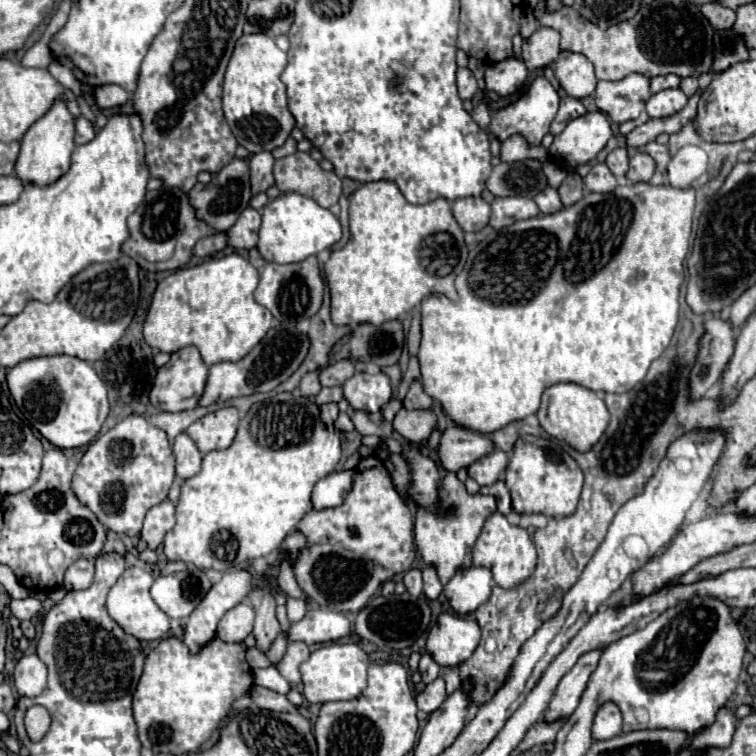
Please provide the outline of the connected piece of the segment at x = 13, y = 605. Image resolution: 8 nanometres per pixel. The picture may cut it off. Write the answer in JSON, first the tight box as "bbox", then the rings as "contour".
{"bbox":[9,598,40,620],"contour":[[[34,598],[12,599],[9,608],[18,620],[32,620],[34,614],[40,610],[40,600],[34,600]]]}

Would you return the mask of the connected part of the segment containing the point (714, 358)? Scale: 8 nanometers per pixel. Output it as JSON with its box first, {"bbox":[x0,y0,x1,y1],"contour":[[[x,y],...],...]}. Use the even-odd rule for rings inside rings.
{"bbox":[692,314,734,396],"contour":[[[716,314],[706,316],[706,334],[700,348],[700,360],[692,370],[692,396],[704,396],[708,388],[720,382],[722,372],[734,354],[734,326]]]}

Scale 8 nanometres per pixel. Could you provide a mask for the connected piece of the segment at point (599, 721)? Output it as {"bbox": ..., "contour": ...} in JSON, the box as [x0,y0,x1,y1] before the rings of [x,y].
{"bbox":[592,702,622,740],"contour":[[[604,702],[598,706],[594,724],[592,724],[592,738],[594,740],[608,740],[614,738],[622,730],[622,714],[614,702]]]}

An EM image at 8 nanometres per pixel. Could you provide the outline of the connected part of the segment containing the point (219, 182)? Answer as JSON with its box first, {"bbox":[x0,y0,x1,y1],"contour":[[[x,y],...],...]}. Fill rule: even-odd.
{"bbox":[188,158,252,232],"contour":[[[234,158],[216,176],[212,176],[212,182],[208,186],[206,184],[196,184],[188,196],[192,200],[192,206],[196,208],[196,216],[200,216],[204,222],[212,224],[218,232],[226,232],[228,228],[232,228],[232,224],[240,216],[240,212],[244,208],[248,208],[248,202],[252,198],[248,162],[242,160],[242,158]]]}

